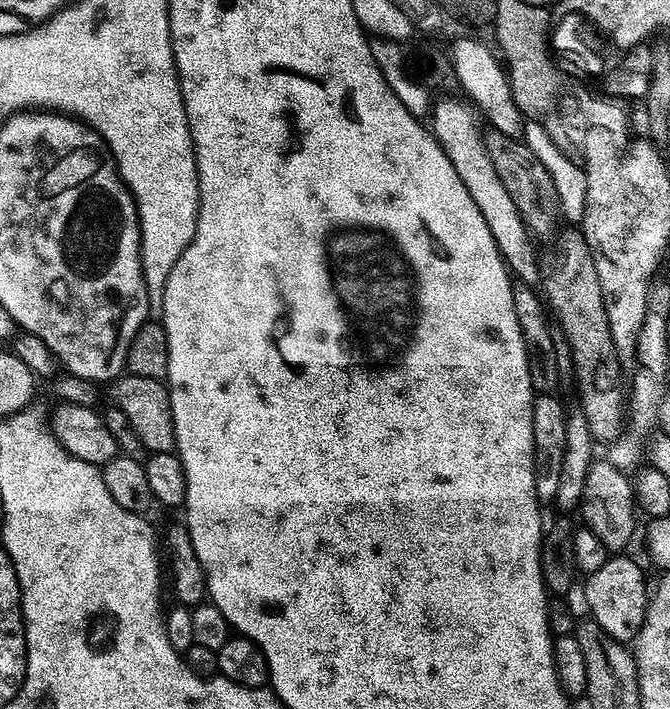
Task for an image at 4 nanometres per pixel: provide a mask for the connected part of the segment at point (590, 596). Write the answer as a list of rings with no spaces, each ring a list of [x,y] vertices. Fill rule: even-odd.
[[[612,554],[605,559],[598,570],[587,577],[584,584],[584,600],[592,611],[591,619],[601,633],[612,642],[631,642],[635,640],[642,622],[644,609],[648,607],[649,585],[644,585],[644,572],[638,568],[628,554]]]

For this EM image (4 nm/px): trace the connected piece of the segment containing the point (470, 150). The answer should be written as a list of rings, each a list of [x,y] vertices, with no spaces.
[[[463,99],[460,100],[440,100],[437,104],[435,101],[431,105],[430,131],[440,143],[440,149],[444,151],[446,158],[450,158],[450,166],[454,166],[458,178],[462,178],[466,194],[474,198],[474,206],[478,206],[482,218],[486,218],[486,226],[490,226],[490,234],[494,238],[496,249],[504,257],[504,263],[510,269],[511,275],[520,282],[535,281],[538,276],[538,264],[534,252],[532,256],[531,250],[528,249],[530,233],[514,206],[514,198],[506,194],[506,186],[502,186],[494,170],[494,164],[486,154],[485,139],[482,134],[480,136],[476,126],[477,113]]]

